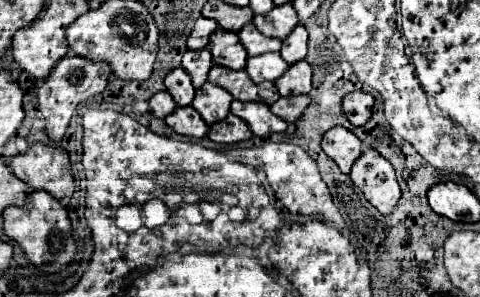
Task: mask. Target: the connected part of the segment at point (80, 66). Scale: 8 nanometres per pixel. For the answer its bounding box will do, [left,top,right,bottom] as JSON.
[36,56,110,142]

